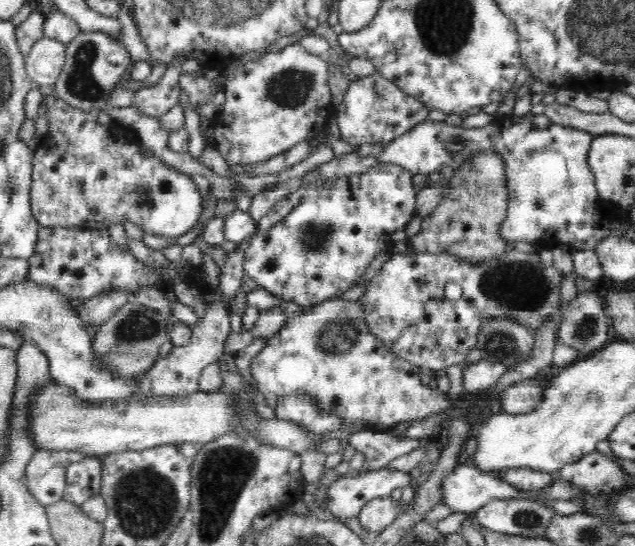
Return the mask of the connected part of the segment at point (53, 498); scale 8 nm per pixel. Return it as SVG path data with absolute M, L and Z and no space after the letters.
M36 451L25 469L29 493L44 507L63 500L67 466L85 457L81 451Z

